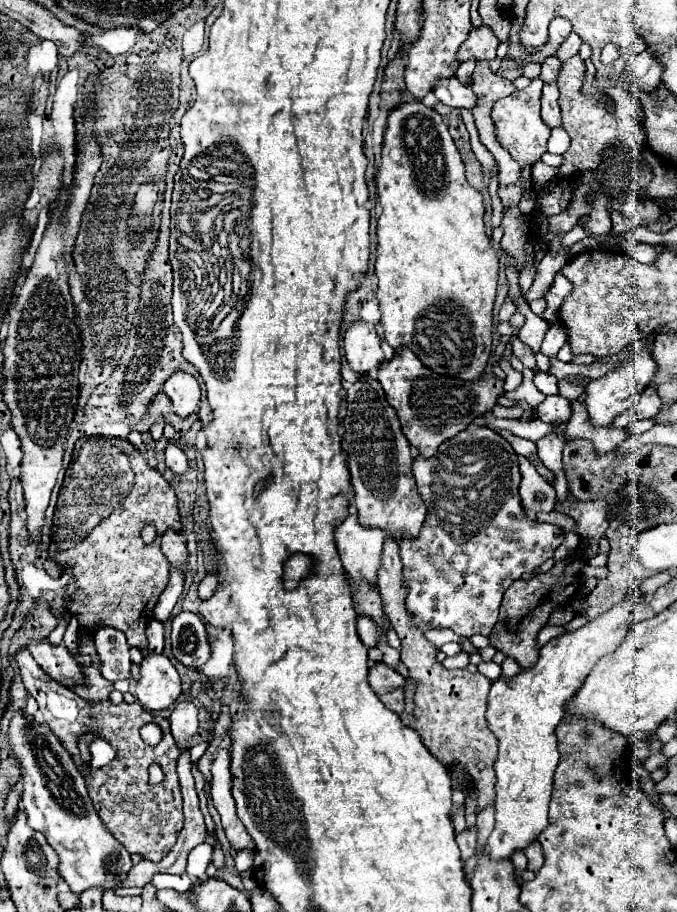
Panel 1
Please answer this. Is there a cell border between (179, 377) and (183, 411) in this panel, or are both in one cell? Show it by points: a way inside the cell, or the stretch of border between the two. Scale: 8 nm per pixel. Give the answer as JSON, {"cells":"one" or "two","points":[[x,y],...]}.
{"cells":"one","points":[[186,402]]}

